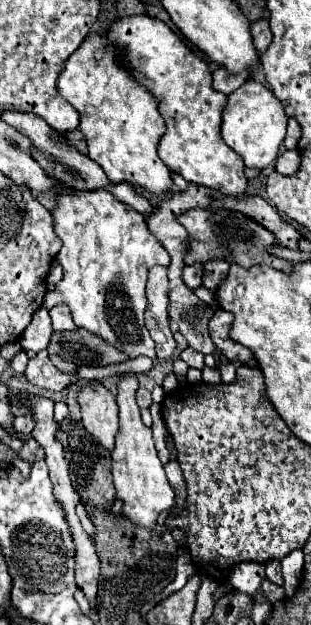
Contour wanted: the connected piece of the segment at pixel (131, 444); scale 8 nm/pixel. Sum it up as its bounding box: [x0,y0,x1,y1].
[113,374,175,526]

